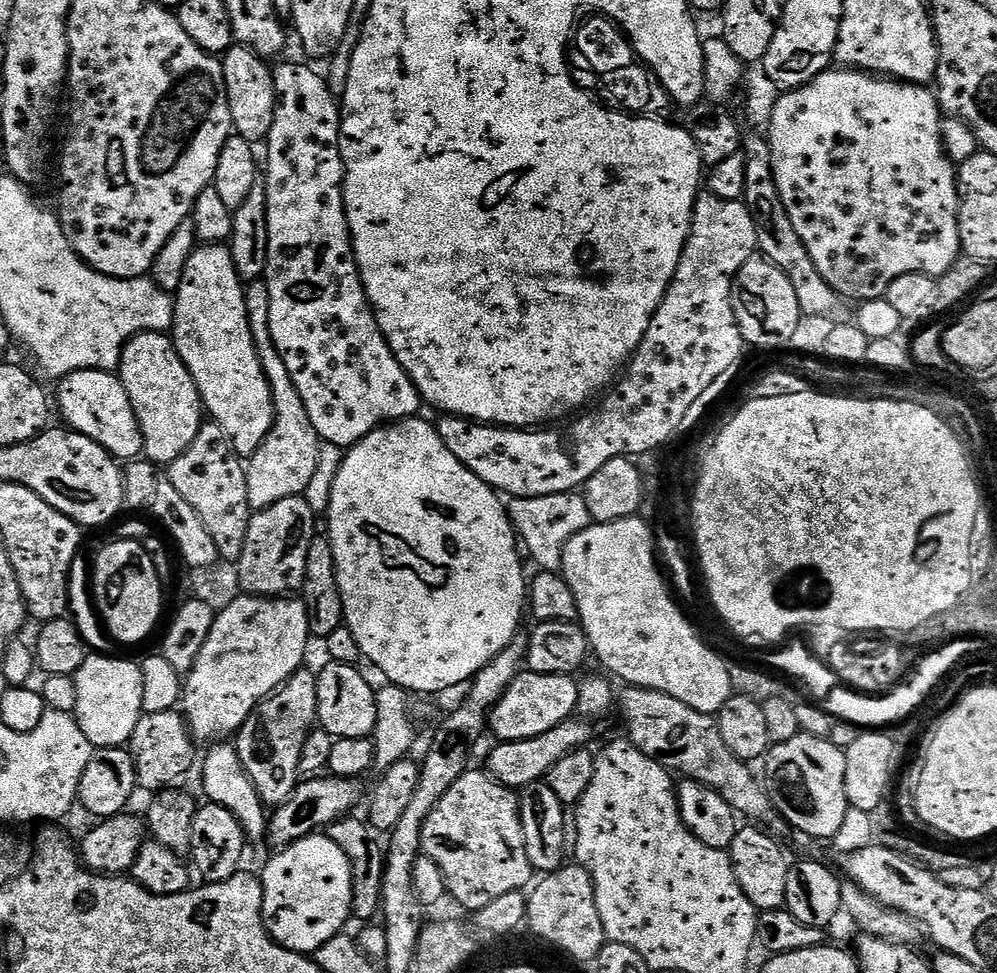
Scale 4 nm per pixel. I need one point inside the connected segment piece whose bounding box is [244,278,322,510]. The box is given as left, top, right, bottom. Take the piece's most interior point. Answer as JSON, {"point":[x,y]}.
{"point":[282,467]}

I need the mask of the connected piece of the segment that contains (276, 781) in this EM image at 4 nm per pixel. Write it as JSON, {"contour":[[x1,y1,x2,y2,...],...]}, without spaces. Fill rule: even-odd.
{"contour":[[301,666,281,688,266,697,256,709,254,718,235,733,234,745,249,782,265,806,279,806,290,798,301,779,300,762,309,732,317,727,317,673]]}

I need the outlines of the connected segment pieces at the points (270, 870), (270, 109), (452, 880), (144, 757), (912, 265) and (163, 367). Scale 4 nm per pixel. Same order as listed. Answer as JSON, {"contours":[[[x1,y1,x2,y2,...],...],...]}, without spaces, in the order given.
{"contours":[[[313,834,303,836,302,839,296,840,288,845,287,848,281,848,275,853,276,857,265,866,262,871,262,883,264,886,264,925,266,930,271,934,276,943,281,944,284,948,290,949,292,952,301,954,315,954,324,943,345,931,344,923,350,920,352,916,352,875,350,874,350,862,346,858,346,854,342,854,342,850,332,841,327,834]],[[233,46,223,53,222,74,235,135,248,140,253,146,259,145,259,140,260,143,267,141,270,126,274,126,276,109,276,91,269,61,246,47]],[[484,770,464,772,442,794,442,802,434,806,422,826,420,846,423,855,438,862,448,894,467,910,484,908,507,892,527,889,534,880,532,863,526,858,517,793,493,780]],[[179,711,163,712,162,714,144,714,140,717,138,726,134,726,134,734,126,745,132,754,136,782,148,794,155,794,169,786,176,786,180,779,197,763,197,745,194,737,188,731,188,722]],[[832,66,822,72,817,72,814,79,798,88,785,91,777,98,773,113,770,114,766,127,766,139,772,155,772,173,778,186,778,194,782,198,782,206,790,216,790,222,802,238,802,246,810,254,818,274,828,285,841,296,848,296,855,302,878,300,888,295,890,282,894,278,902,278,902,274,926,274,938,277,946,274,950,266,960,259,960,189,958,187,958,172,947,154,944,153,944,143,940,140,940,121,942,109,936,93,931,87,923,84,906,84,891,78,861,72,855,68]],[[142,332,132,337,124,347,118,375,126,386,130,406,138,418,144,443,143,455,157,466,175,462,194,442,200,425,205,423,200,391,182,362,171,335,162,332]]]}

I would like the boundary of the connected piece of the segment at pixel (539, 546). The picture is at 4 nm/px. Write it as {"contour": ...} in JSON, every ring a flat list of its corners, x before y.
{"contour":[[578,492,528,499,513,497,506,507,519,541,538,564,536,566,545,572,557,572,563,567,565,541,588,528,593,521,583,495]]}

